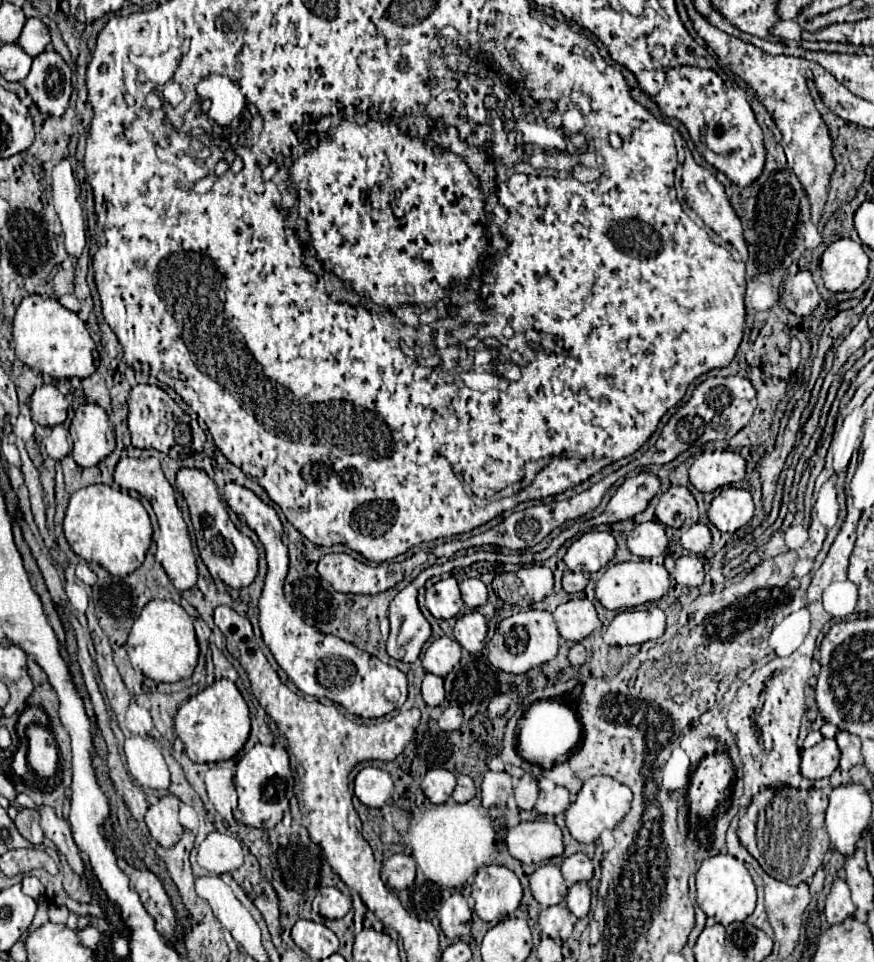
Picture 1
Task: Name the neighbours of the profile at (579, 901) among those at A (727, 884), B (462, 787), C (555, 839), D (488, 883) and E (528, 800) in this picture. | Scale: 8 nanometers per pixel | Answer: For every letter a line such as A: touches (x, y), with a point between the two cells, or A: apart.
A: apart
B: apart
C: apart
D: apart
E: apart

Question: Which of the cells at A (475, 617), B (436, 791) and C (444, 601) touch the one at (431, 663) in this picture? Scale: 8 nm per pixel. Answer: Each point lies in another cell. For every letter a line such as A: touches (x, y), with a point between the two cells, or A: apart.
A: touches (457, 642)
B: apart
C: apart

